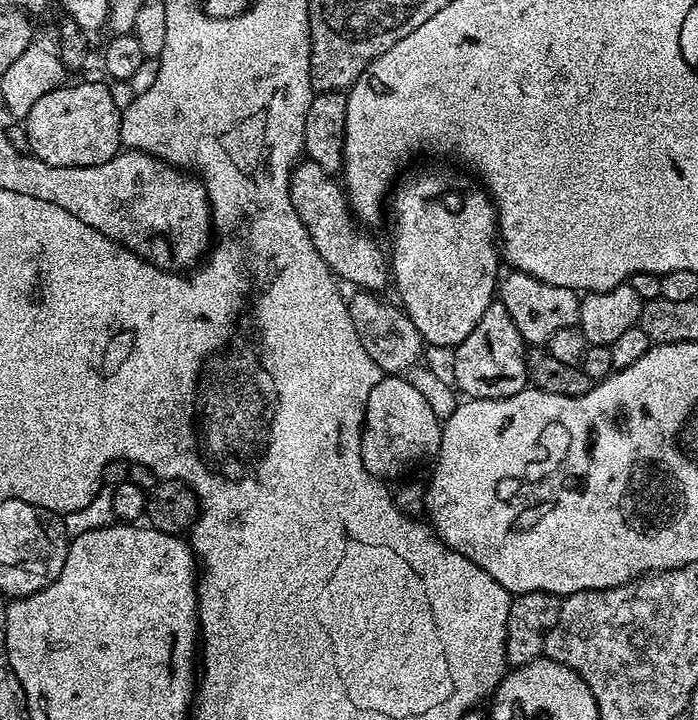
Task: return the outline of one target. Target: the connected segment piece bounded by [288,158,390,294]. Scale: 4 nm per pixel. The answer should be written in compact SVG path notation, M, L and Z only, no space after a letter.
M304 158L292 169L290 202L302 218L308 237L314 242L314 250L326 262L333 276L348 284L356 284L357 289L383 293L383 288L390 284L390 264L386 252L379 248L364 232L356 232L357 221L348 206L348 198L341 181L333 173L322 170L318 162Z

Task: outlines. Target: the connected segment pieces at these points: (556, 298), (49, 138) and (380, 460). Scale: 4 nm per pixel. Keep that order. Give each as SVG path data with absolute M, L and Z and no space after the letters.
M515 270L509 271L498 284L498 303L506 306L510 318L514 318L514 326L518 326L518 334L522 334L525 345L544 346L547 345L552 334L566 327L574 327L580 323L581 297L572 288L566 286L550 286L550 282L542 282L525 272Z
M72 84L50 90L38 98L30 107L28 116L22 120L24 136L28 139L27 151L50 166L98 166L110 162L117 152L121 151L120 118L121 105L116 105L112 92L104 84Z
M388 374L380 379L378 386L370 390L370 398L364 407L364 427L360 433L360 457L366 470L377 480L391 481L391 476L400 476L407 468L415 466L419 460L435 457L440 450L440 433L442 421L430 410L430 402L414 390L414 386L407 378L396 374Z

